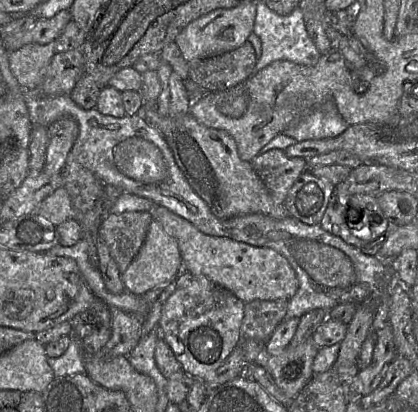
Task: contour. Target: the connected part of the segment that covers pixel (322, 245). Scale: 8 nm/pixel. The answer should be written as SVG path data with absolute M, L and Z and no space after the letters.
M69 95L55 96L48 101L50 108L45 108L37 102L28 104L29 119L35 121L35 126L48 127L56 120L64 117L73 118L79 127L79 134L72 146L71 153L79 164L94 173L106 186L119 192L133 194L147 198L154 203L164 206L178 216L191 222L199 231L215 237L226 237L253 246L268 247L282 254L294 269L299 287L295 295L289 300L288 310L284 320L301 318L314 309L331 310L337 305L355 303L361 305L380 291L387 279L391 278L393 269L390 263L381 261L376 256L364 254L360 249L348 244L342 238L324 230L319 224L308 225L297 218L288 215L283 219L276 219L264 214L255 213L221 219L216 217L191 188L184 174L177 165L174 154L162 134L150 125L141 113L114 117L101 114L96 108L83 109L79 107Z

